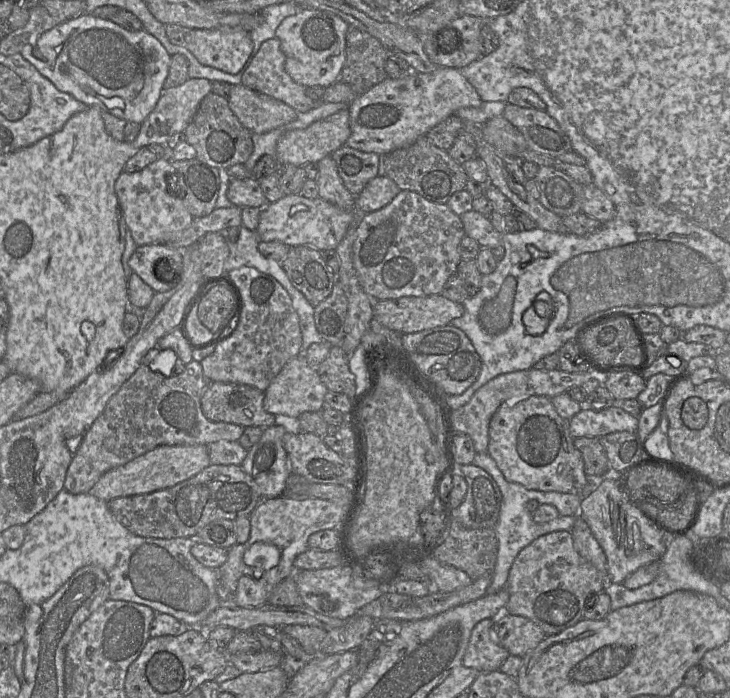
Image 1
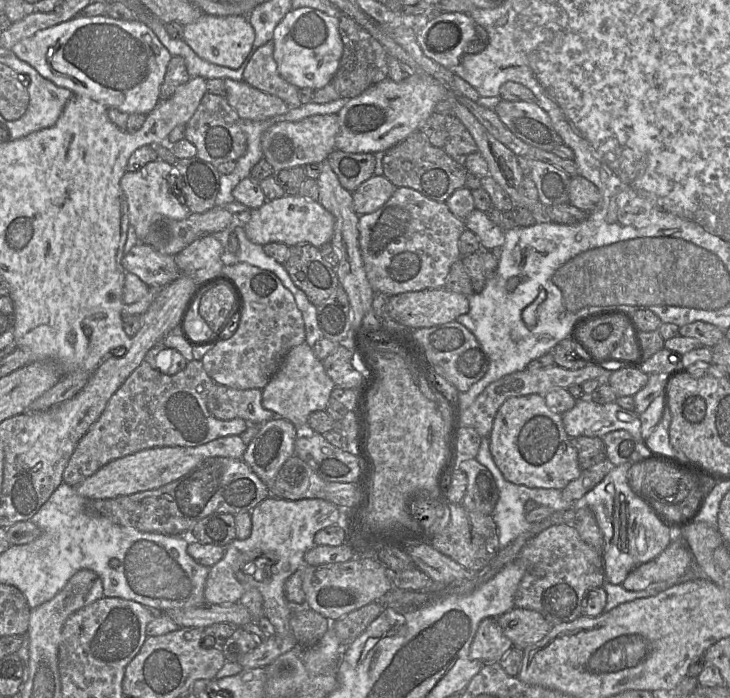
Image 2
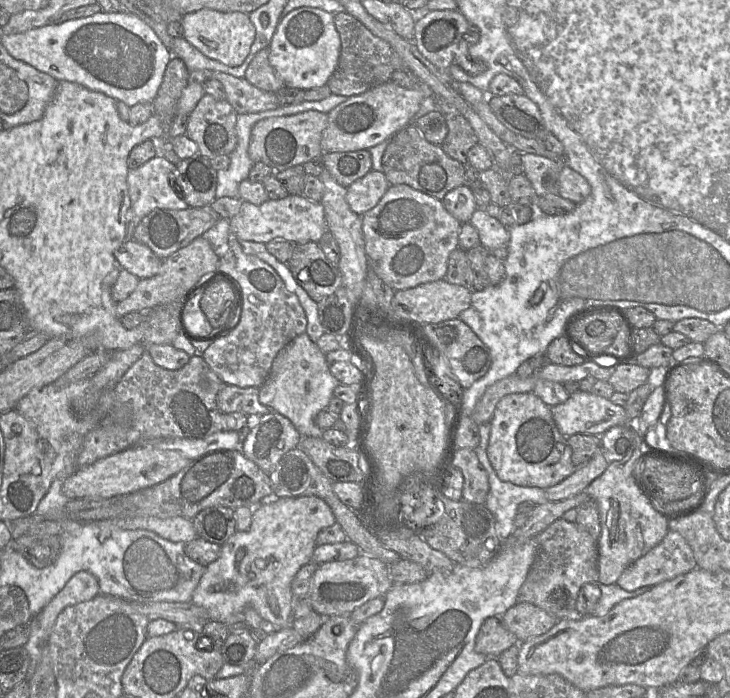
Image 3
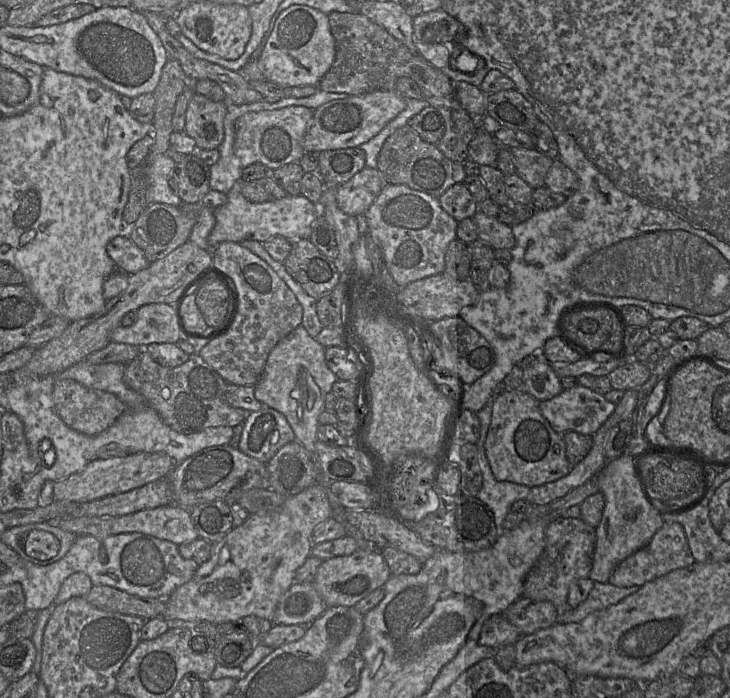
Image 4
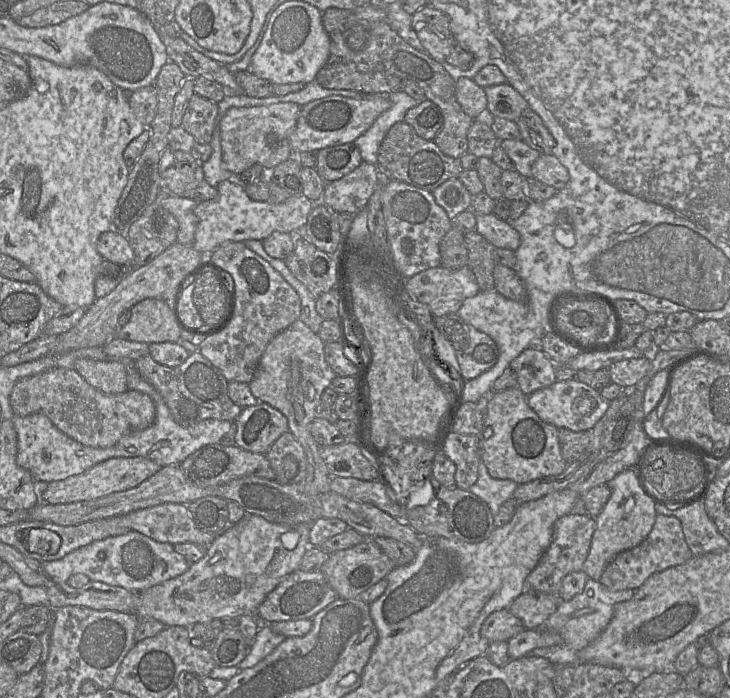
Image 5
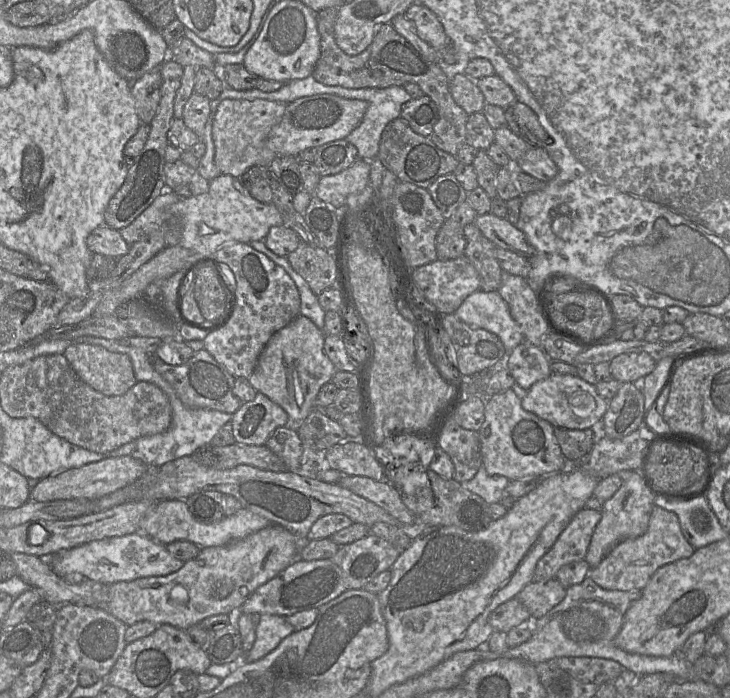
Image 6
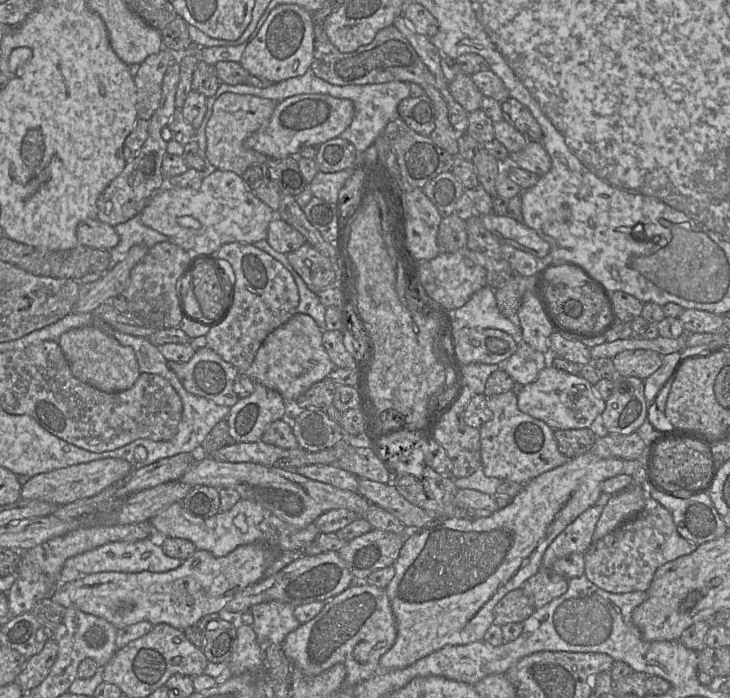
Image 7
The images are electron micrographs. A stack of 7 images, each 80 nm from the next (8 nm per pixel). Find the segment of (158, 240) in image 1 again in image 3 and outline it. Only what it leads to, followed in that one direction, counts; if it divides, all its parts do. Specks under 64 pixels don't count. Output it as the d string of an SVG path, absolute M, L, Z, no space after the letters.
M156 155L137 169L129 169L127 183L131 211L141 220L155 209L183 210L187 203L179 198L170 185L176 166Z

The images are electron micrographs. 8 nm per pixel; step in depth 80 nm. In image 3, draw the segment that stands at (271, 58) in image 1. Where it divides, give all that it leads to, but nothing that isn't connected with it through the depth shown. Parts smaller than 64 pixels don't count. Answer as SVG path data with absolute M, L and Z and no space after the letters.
M269 47L260 50L249 63L244 78L255 87L276 93L285 84L269 62Z

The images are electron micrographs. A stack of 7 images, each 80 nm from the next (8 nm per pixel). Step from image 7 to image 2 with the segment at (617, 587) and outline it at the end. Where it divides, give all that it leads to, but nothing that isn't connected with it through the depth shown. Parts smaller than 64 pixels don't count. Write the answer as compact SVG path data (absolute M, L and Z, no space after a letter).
M675 537L655 559L632 570L622 583L628 591L640 591L650 584L682 578L690 573L693 554L681 537Z

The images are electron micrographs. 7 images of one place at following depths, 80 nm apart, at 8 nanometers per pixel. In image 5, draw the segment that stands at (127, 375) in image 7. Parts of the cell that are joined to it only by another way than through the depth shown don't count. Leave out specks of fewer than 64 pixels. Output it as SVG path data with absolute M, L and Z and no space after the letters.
M82 358L74 369L91 386L105 394L121 394L128 390L127 371L121 360L93 360Z

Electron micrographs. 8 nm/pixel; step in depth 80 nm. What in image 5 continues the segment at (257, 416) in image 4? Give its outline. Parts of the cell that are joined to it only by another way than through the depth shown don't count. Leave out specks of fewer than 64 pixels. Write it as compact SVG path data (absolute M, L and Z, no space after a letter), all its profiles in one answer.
M264 402L244 407L235 424L236 445L260 454L266 454L271 445L289 431L287 418L279 410Z

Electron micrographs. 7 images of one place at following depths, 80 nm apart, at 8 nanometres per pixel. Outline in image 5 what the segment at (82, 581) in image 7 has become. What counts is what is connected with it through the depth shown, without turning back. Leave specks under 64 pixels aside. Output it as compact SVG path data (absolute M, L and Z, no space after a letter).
M246 515L239 523L230 525L224 532L218 534L215 540L207 547L207 552L199 561L192 563L189 569L180 576L166 580L141 592L141 604L135 611L135 616L140 620L155 619L162 622L165 626L187 627L194 623L209 624L213 619L231 617L239 618L245 614L257 614L258 607L265 600L267 595L289 574L298 570L306 550L310 547L309 533L312 523L302 523L297 525L286 525L269 522L261 516Z

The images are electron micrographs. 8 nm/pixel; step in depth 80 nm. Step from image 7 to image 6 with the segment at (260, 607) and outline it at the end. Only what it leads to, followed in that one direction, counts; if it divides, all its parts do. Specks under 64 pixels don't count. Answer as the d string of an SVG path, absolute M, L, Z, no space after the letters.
M261 614L259 623L256 625L256 639L242 660L254 662L266 656L274 650L280 642L291 633L295 628L287 622L286 617Z

